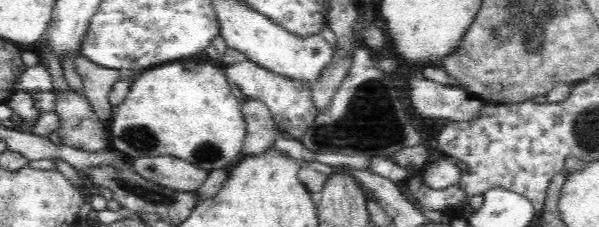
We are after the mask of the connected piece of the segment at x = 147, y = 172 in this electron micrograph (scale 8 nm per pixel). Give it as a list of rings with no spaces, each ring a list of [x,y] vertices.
[[[170,155],[135,157],[129,160],[129,164],[143,178],[181,192],[196,191],[209,173]]]

